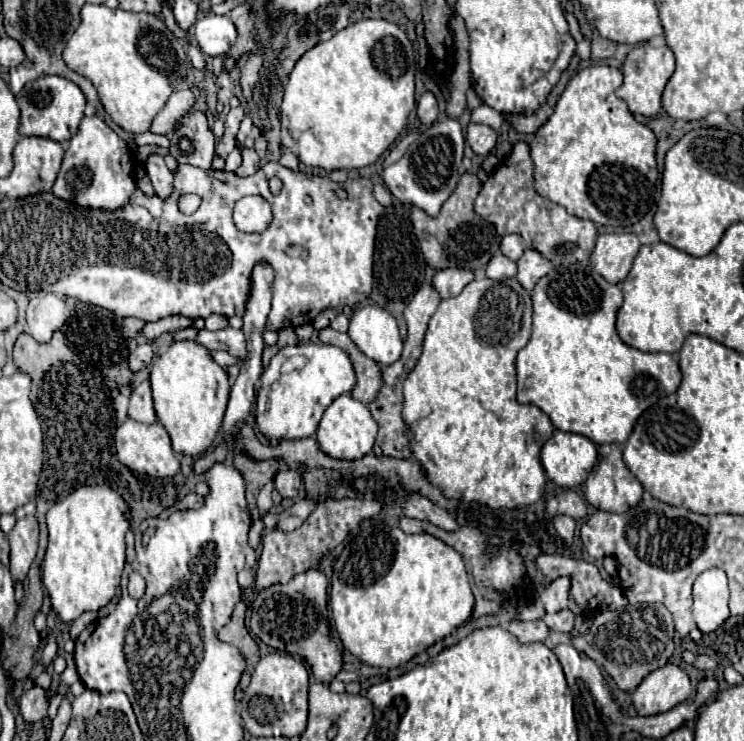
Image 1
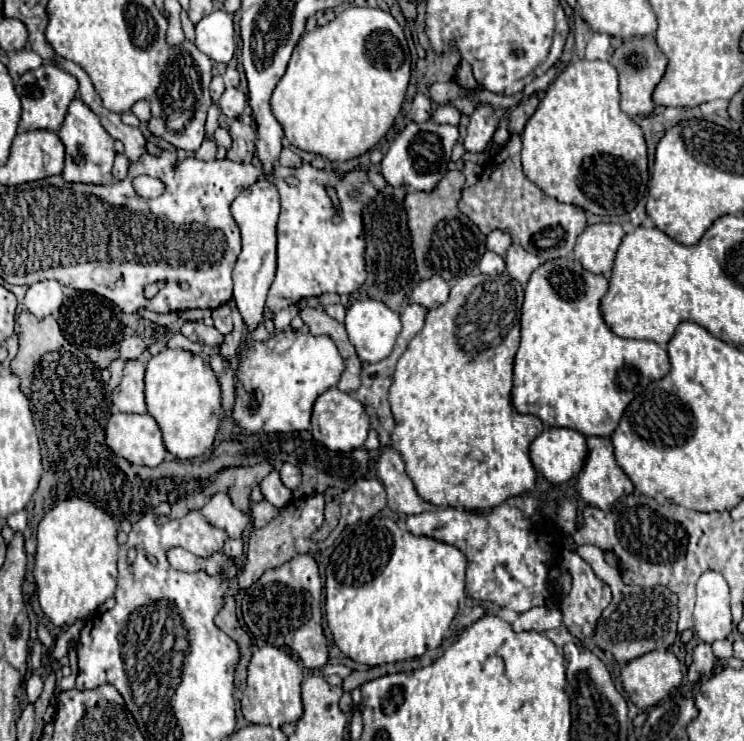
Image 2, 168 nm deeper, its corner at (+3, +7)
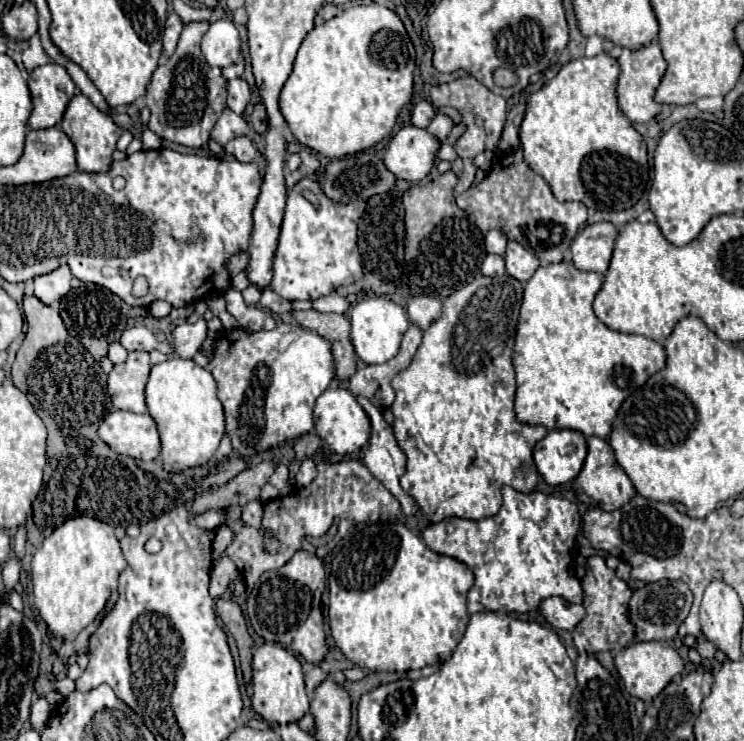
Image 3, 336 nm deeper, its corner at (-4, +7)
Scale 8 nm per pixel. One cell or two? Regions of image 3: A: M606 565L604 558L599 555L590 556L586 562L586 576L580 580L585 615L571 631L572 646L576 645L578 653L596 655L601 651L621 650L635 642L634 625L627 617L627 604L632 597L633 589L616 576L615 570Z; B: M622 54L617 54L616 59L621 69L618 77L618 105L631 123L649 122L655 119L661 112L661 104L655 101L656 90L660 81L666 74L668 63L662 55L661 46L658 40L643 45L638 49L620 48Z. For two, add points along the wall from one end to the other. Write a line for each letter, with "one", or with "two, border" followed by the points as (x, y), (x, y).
A: one
B: one

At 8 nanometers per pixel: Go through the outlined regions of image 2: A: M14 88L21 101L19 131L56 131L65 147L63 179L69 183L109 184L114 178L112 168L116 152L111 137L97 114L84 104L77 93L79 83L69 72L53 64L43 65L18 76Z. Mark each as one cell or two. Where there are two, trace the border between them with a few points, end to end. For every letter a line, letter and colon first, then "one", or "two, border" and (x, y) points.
A: two, border (77, 97), (68, 105), (62, 123), (56, 131)

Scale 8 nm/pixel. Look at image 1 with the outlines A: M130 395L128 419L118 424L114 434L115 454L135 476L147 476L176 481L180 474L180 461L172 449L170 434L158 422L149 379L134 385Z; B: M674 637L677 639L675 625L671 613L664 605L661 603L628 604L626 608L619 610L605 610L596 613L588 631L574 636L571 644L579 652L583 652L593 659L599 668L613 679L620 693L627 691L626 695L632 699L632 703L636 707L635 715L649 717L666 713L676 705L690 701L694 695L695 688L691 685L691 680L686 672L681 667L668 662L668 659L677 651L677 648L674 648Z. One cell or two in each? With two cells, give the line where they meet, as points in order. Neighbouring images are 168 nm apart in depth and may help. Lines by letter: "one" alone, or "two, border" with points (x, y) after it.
A: two, border (128, 418), (147, 423), (157, 422)
B: two, border (668, 663), (652, 670), (634, 688), (629, 696)

